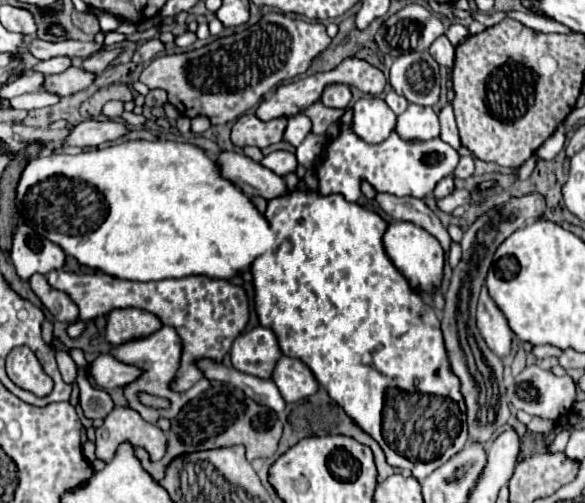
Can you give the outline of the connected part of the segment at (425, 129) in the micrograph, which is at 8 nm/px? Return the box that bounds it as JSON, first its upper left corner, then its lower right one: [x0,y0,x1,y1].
[394,104,440,142]

